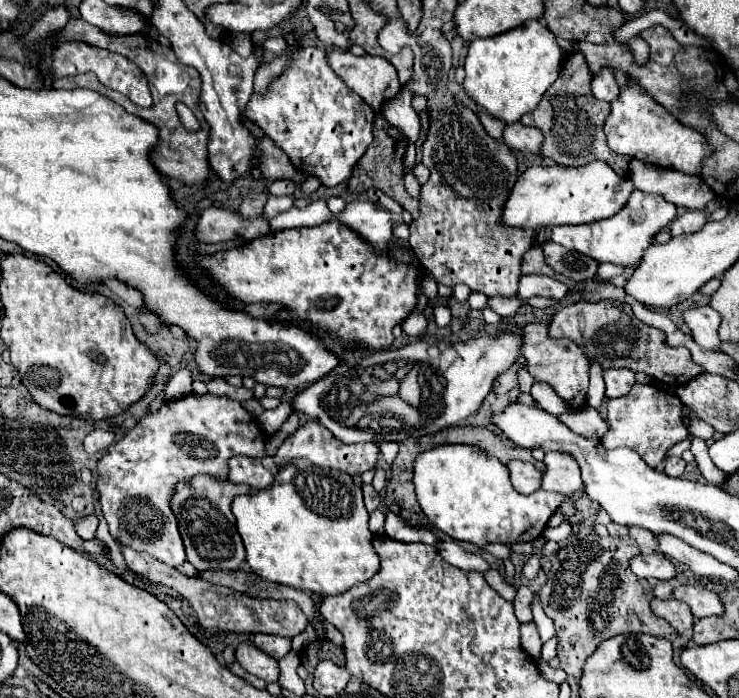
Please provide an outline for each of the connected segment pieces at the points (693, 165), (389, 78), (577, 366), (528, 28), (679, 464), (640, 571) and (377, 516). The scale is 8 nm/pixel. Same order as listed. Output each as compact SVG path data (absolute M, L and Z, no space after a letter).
M628 81L620 89L620 95L610 105L612 113L606 119L604 127L610 149L664 169L676 169L682 173L700 175L702 159L710 155L704 137L698 131L682 125L660 103L656 103L636 81Z
M334 49L328 53L328 65L354 93L364 97L374 111L378 111L382 103L394 99L402 89L398 75L394 73L394 65L382 57L358 57L350 51Z
M532 321L524 323L522 327L522 355L526 359L526 367L530 375L536 381L548 383L568 405L572 411L578 411L586 405L586 393L588 393L588 369L590 361L586 359L580 345L576 345L570 339L554 339L548 335L548 323Z
M528 21L514 31L470 43L464 63L464 89L468 97L490 115L504 123L514 123L536 109L542 95L558 79L564 59L566 51L558 45L548 25L544 21Z
M670 455L670 457L666 457L666 461L664 461L664 473L670 475L670 477L682 477L684 467L686 467L686 463L682 461L682 457Z
M658 553L652 555L636 555L630 561L630 569L640 579L660 579L670 581L676 577L676 567L668 557L662 557Z
M380 511L370 513L370 531L374 535L384 535L384 515Z

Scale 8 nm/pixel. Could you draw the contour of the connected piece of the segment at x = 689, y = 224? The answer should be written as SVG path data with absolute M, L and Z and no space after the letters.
M686 211L684 215L676 217L670 225L670 233L672 237L678 237L678 235L684 235L684 233L696 233L698 229L702 229L702 225L708 223L708 215L704 213L692 213L692 211Z

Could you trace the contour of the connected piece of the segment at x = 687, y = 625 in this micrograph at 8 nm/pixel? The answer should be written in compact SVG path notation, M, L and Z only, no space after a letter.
M652 599L650 607L652 607L654 615L666 619L680 635L686 633L688 629L692 629L692 625L694 625L694 617L690 613L690 607L678 599L666 599L666 601Z

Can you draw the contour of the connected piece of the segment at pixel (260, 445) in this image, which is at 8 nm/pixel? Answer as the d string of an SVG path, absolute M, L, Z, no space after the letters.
M186 395L176 401L164 403L156 413L144 415L134 429L130 429L120 441L116 441L106 455L98 461L98 471L108 475L108 481L104 483L102 477L98 481L98 493L100 493L100 505L104 519L108 521L110 535L120 543L128 545L138 551L146 551L152 557L158 557L160 561L178 567L186 561L186 553L182 549L182 539L178 533L176 517L170 509L170 493L174 493L174 485L178 481L190 479L196 473L210 473L214 477L228 477L226 461L234 455L248 455L248 457L264 457L264 445L266 437L262 429L258 427L256 419L238 403L228 397L218 395Z

